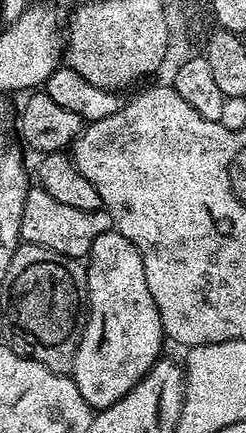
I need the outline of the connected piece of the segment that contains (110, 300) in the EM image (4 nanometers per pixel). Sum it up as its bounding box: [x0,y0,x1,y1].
[69,229,165,409]

